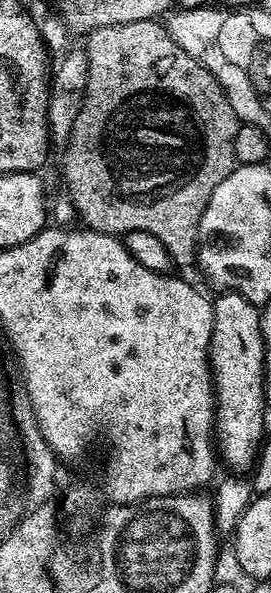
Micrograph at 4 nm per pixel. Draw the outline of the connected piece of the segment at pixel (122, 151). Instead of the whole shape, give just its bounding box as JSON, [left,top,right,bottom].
[63,19,241,268]

